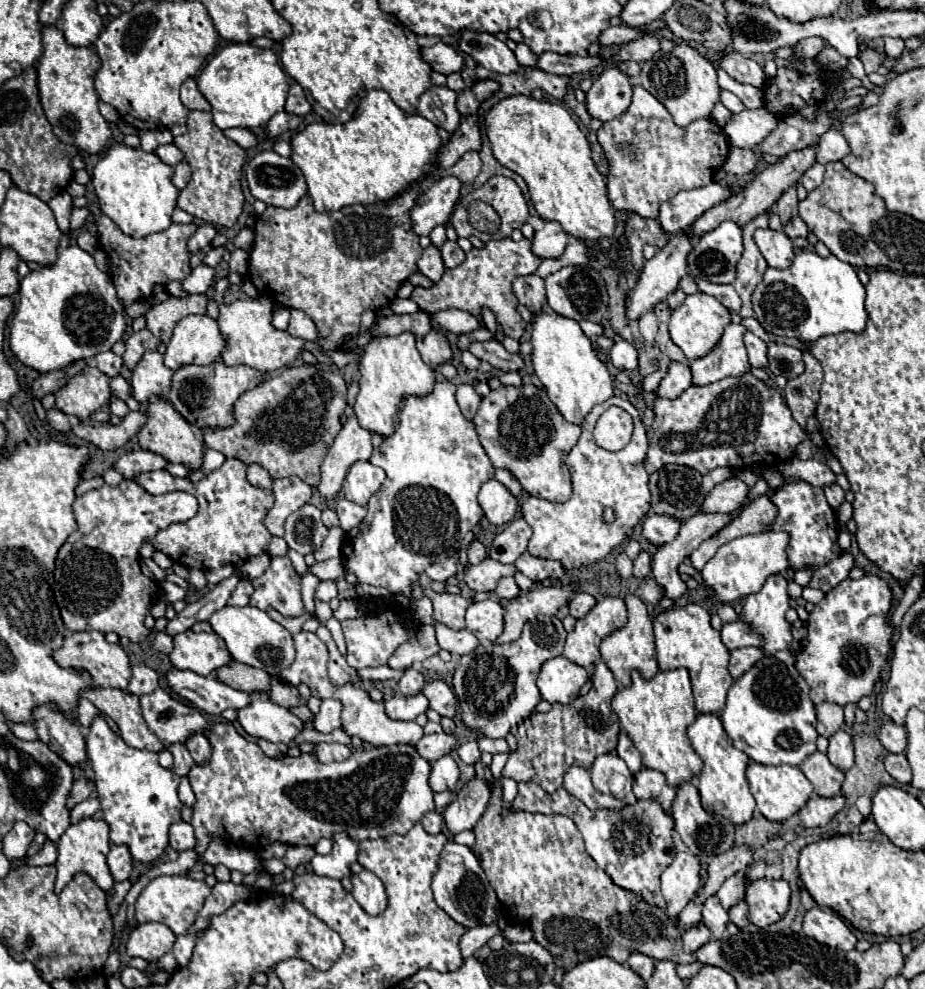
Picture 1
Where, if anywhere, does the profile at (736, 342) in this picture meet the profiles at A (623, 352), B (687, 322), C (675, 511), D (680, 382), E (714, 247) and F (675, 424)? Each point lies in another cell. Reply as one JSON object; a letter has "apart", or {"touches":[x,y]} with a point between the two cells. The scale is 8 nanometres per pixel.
{"A":"apart","B":{"touches":[714,344]},"C":"apart","D":{"touches":[691,374]},"E":"apart","F":{"touches":[721,379]}}

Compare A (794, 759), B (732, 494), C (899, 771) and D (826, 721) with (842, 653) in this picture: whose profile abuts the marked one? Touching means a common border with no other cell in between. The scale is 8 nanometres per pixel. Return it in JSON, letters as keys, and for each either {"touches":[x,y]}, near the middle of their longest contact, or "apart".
{"A":{"touches":[806,683]},"B":"apart","C":"apart","D":{"touches":[829,701]}}

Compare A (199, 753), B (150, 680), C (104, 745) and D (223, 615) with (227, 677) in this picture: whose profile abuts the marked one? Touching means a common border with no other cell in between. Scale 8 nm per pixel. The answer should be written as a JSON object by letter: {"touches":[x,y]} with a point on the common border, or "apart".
{"A":"apart","B":"apart","C":"apart","D":{"touches":[252,666]}}

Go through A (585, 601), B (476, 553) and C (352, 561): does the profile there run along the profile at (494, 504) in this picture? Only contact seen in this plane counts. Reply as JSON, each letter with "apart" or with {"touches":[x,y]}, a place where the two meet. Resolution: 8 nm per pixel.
{"A":"apart","B":"apart","C":{"touches":[478,494]}}

